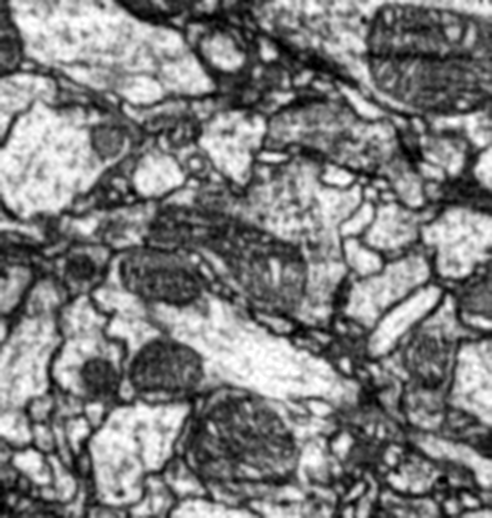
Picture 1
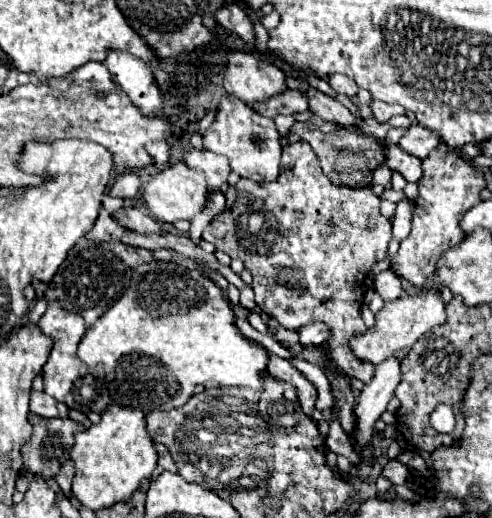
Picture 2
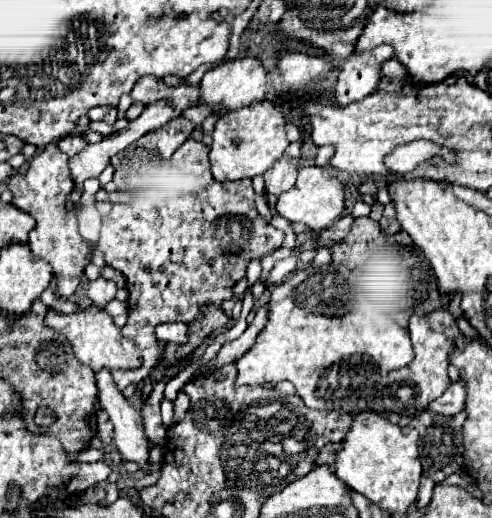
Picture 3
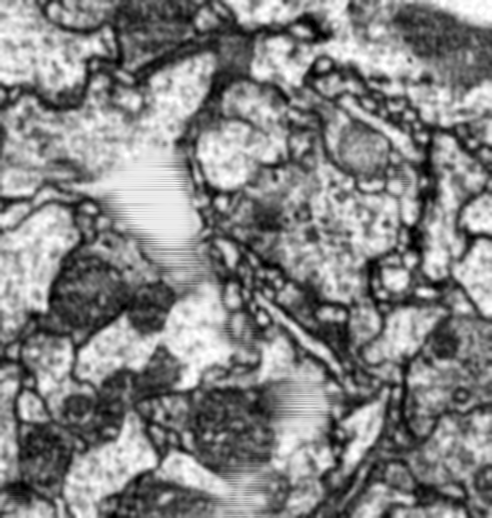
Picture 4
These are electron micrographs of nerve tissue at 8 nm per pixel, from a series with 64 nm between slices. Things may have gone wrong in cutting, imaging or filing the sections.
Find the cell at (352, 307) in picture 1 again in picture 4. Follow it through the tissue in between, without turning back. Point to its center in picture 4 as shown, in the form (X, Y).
(406, 329)

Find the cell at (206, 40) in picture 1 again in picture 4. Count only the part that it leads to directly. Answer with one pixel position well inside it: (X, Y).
(264, 106)

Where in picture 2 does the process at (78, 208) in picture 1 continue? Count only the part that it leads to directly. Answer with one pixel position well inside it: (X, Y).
(133, 219)

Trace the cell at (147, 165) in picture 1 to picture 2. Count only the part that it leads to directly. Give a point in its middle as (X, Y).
(178, 193)

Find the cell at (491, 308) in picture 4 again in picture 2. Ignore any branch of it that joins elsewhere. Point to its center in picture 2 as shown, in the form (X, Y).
(470, 269)

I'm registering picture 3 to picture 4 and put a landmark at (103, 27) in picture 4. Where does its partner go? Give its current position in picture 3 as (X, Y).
(381, 12)

